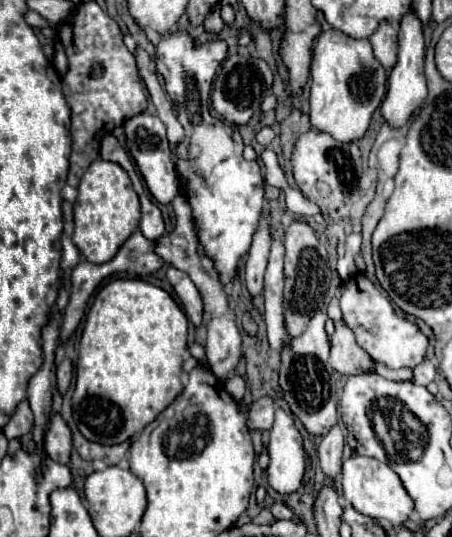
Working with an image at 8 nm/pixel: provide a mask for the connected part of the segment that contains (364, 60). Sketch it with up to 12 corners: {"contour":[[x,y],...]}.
{"contour":[[323,31],[311,63],[311,125],[365,135],[387,93],[367,39]]}

